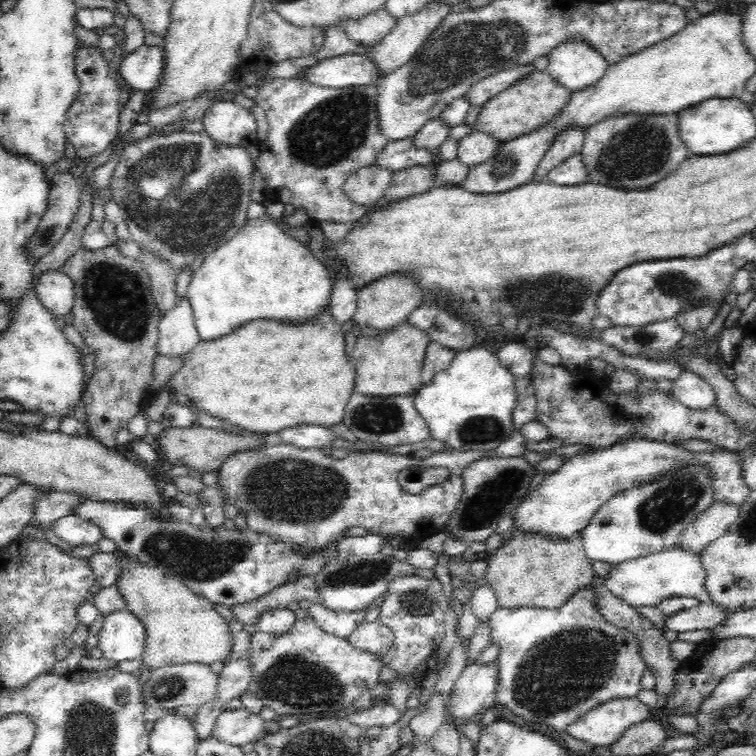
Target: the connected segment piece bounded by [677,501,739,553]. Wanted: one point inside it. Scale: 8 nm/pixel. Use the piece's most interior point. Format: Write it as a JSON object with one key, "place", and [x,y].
{"place":[709,525]}

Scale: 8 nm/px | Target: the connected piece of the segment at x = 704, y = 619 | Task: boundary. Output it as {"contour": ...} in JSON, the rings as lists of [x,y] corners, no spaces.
{"contour":[[[701,602],[699,606],[665,616],[664,630],[677,633],[707,631],[724,622],[729,613],[730,611],[721,605],[706,605]]]}

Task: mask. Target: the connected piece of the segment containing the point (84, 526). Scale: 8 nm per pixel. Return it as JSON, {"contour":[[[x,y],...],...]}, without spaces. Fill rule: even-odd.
{"contour":[[[74,514],[59,518],[52,525],[64,545],[92,546],[103,537],[99,526]]]}

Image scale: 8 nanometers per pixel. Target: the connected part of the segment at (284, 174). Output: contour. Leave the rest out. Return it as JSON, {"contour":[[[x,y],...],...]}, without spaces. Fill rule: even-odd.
{"contour":[[[298,77],[296,79],[271,79],[264,83],[263,86],[258,87],[258,94],[253,99],[255,104],[264,110],[266,118],[268,119],[268,130],[264,145],[260,148],[258,159],[255,161],[255,168],[262,174],[268,184],[267,194],[271,199],[278,200],[284,204],[292,204],[296,209],[304,208],[312,223],[319,226],[320,222],[356,222],[366,214],[366,207],[360,206],[356,202],[352,202],[350,197],[344,193],[344,184],[350,175],[354,175],[356,171],[361,168],[374,165],[378,162],[378,156],[382,154],[382,150],[390,143],[390,137],[382,131],[379,124],[378,109],[376,108],[376,101],[378,96],[378,89],[375,85],[368,85],[362,87],[348,87],[348,88],[328,88],[326,85],[312,83],[312,81]]]}

